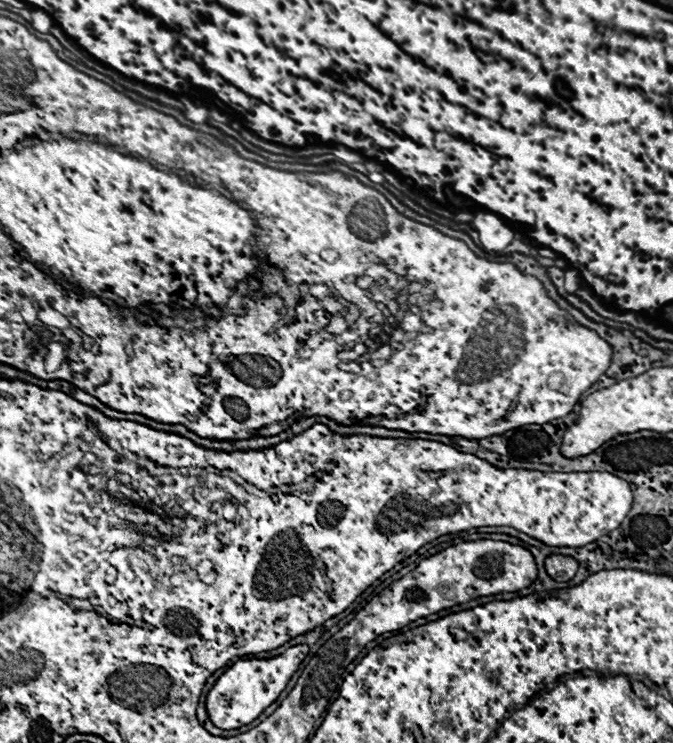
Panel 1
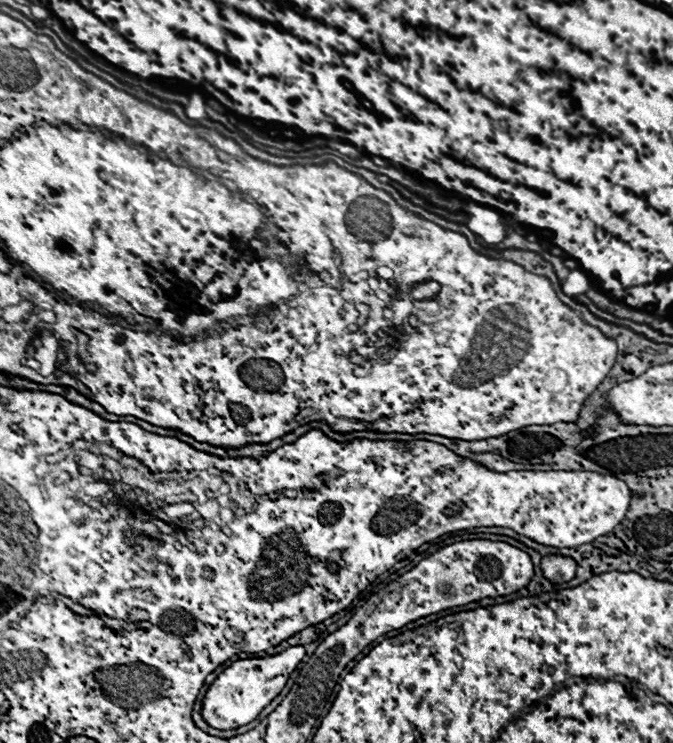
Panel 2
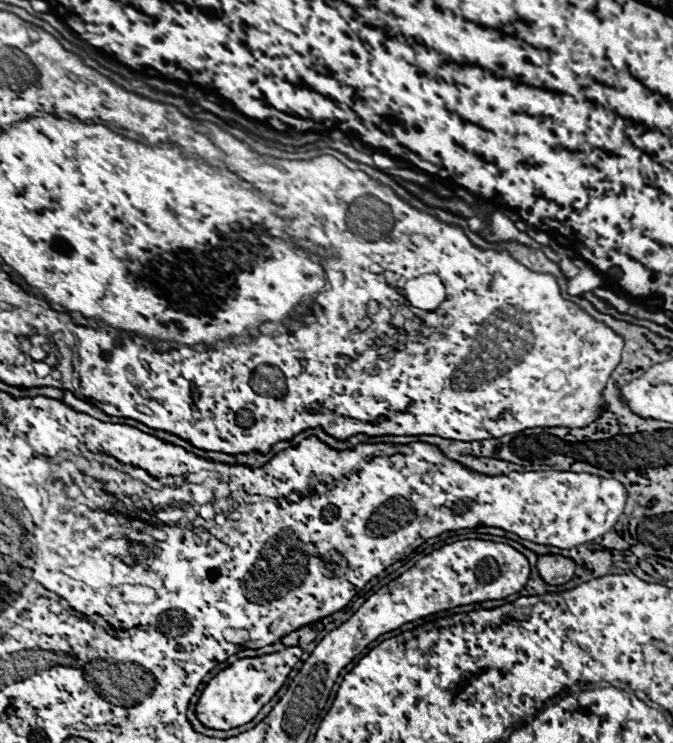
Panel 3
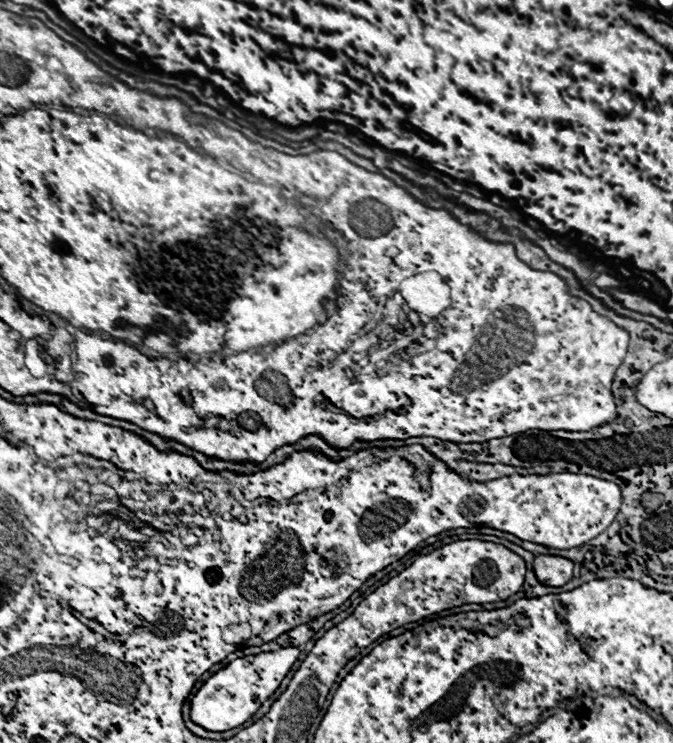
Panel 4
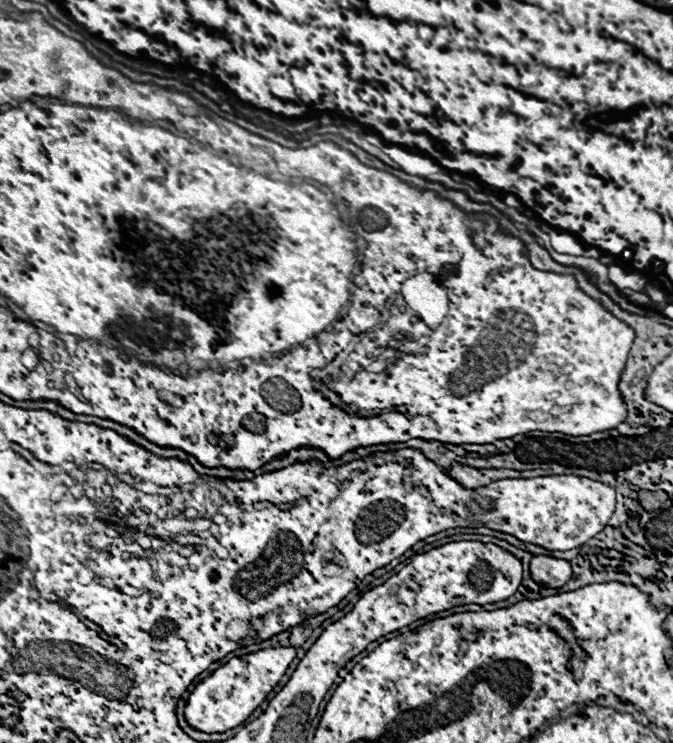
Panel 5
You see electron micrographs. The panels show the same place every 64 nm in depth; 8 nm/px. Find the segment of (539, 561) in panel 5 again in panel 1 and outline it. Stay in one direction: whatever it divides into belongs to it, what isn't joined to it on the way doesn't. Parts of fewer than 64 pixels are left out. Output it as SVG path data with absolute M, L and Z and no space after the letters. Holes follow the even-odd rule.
M560 554L548 556L544 560L544 566L548 576L552 576L556 582L568 582L578 572L578 560L570 556L560 556Z

